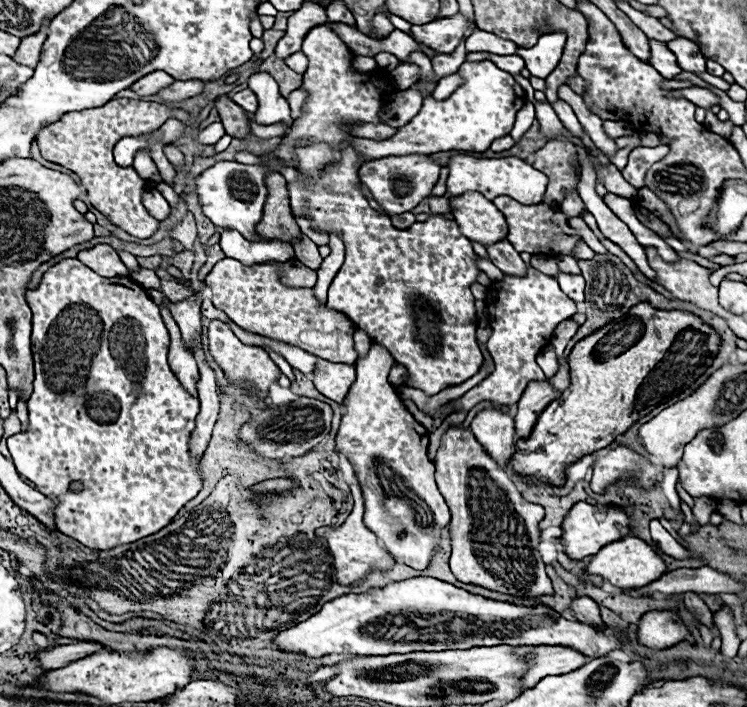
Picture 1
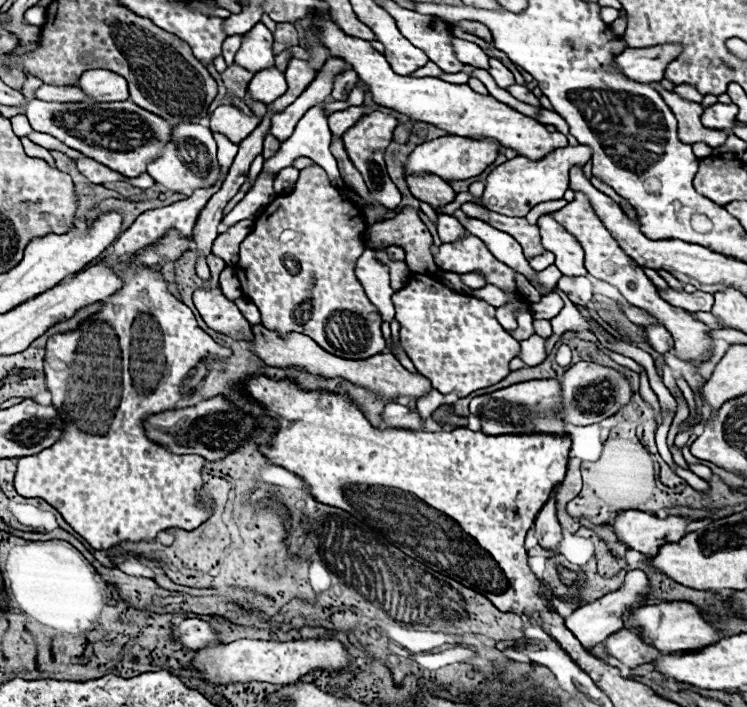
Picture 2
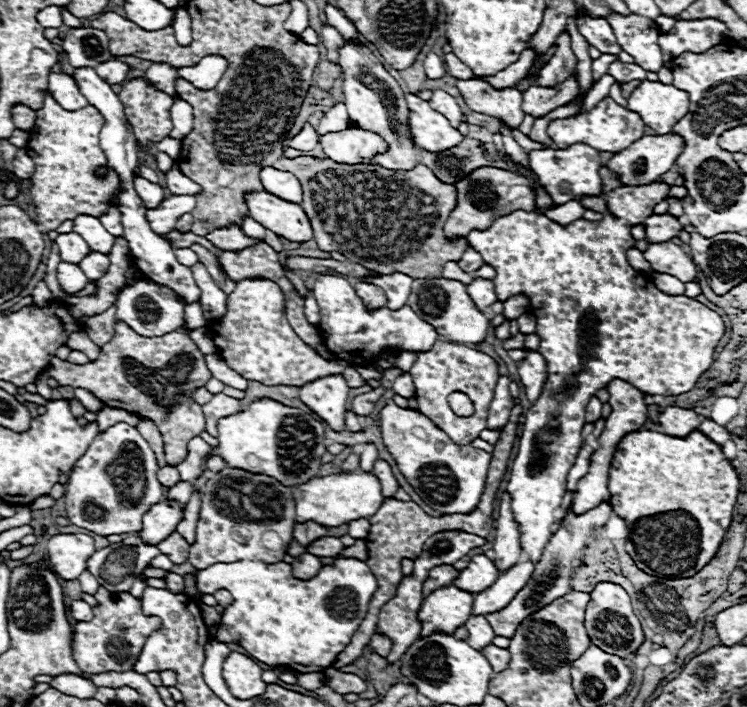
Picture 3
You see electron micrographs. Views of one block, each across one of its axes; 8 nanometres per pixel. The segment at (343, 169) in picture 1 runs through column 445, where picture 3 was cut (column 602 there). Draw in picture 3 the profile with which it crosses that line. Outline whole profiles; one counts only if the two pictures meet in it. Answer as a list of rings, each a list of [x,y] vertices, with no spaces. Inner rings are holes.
[[[516,210],[494,220],[488,230],[472,230],[468,234],[468,244],[496,270],[494,286],[498,300],[504,302],[518,294],[530,300],[530,312],[536,316],[536,334],[540,336],[538,352],[544,356],[548,370],[542,396],[538,396],[538,400],[524,412],[520,448],[506,486],[506,492],[512,498],[512,512],[522,532],[520,544],[530,560],[540,558],[544,544],[552,536],[552,526],[566,492],[566,476],[584,442],[580,432],[586,424],[584,412],[588,400],[614,378],[634,384],[644,394],[682,394],[690,390],[712,364],[714,350],[724,334],[724,322],[714,310],[684,294],[668,296],[660,292],[650,276],[636,272],[628,264],[626,252],[636,246],[630,230],[630,224],[616,220],[612,214],[604,214],[600,222],[574,220],[572,224],[562,226],[544,214]]]

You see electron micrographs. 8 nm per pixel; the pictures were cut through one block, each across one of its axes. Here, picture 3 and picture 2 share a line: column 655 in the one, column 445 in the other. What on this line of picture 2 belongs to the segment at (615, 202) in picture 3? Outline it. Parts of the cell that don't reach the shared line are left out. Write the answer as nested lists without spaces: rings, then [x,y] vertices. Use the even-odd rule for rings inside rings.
[[[422,174],[422,176],[406,176],[410,192],[420,200],[428,202],[434,208],[442,208],[450,202],[454,202],[456,192],[448,182],[444,182],[438,176],[432,174]]]

